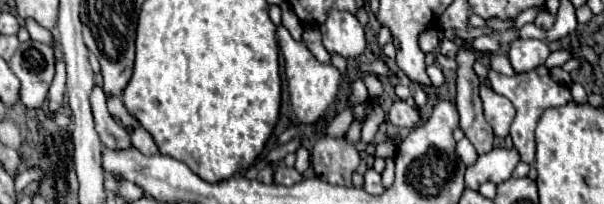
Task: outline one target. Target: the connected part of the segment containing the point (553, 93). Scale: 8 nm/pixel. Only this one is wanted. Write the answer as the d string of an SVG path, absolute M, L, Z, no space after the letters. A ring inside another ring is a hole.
M539 65L529 73L517 73L515 77L505 77L505 75L499 75L495 71L489 71L489 81L491 81L493 89L495 89L493 81L497 81L501 85L497 93L503 95L503 97L509 97L509 101L517 109L517 115L511 123L511 133L509 135L513 139L515 149L521 155L521 161L531 165L535 161L535 127L537 127L537 121L547 107L561 107L561 105L567 105L571 101L569 87L563 87L563 85L555 83L545 65Z

